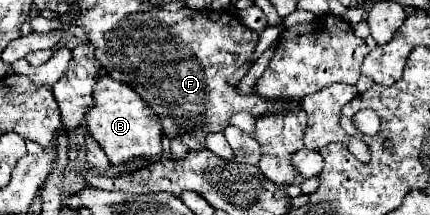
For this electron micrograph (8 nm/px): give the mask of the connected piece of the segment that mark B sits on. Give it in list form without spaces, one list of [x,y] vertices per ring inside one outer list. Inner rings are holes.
[[[101,74],[95,88],[95,106],[87,112],[87,130],[105,150],[111,164],[119,166],[131,158],[151,158],[161,152],[163,128],[155,112],[151,112],[149,104],[127,84],[113,80],[109,74]]]

